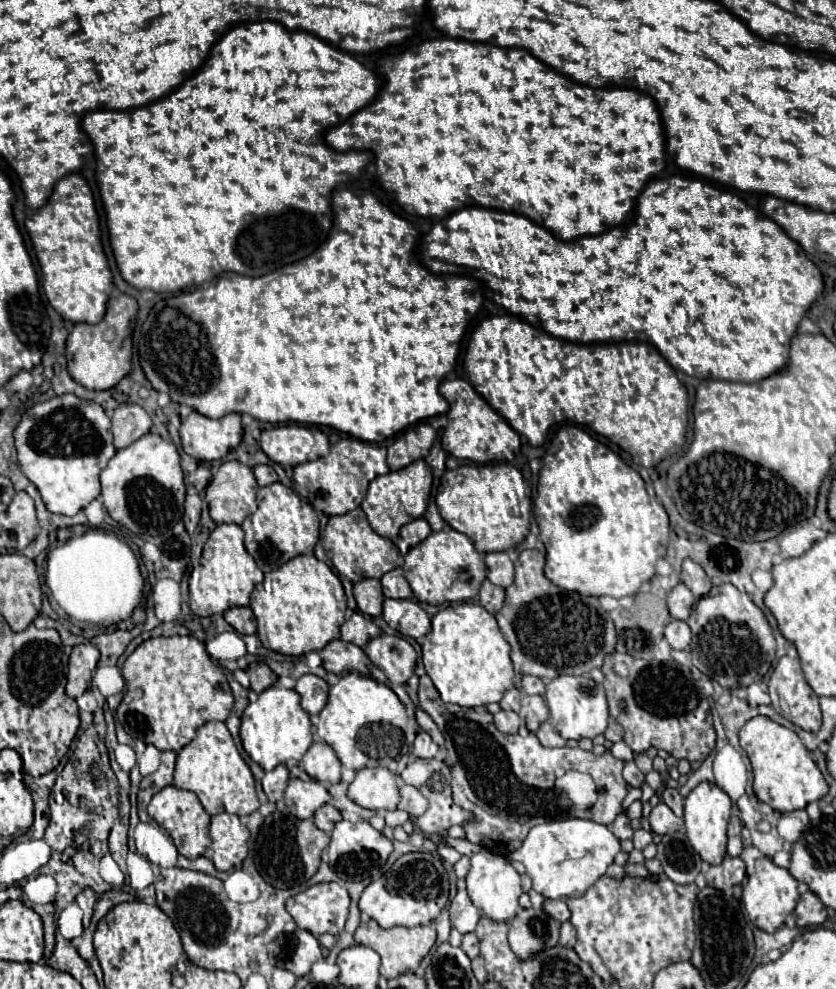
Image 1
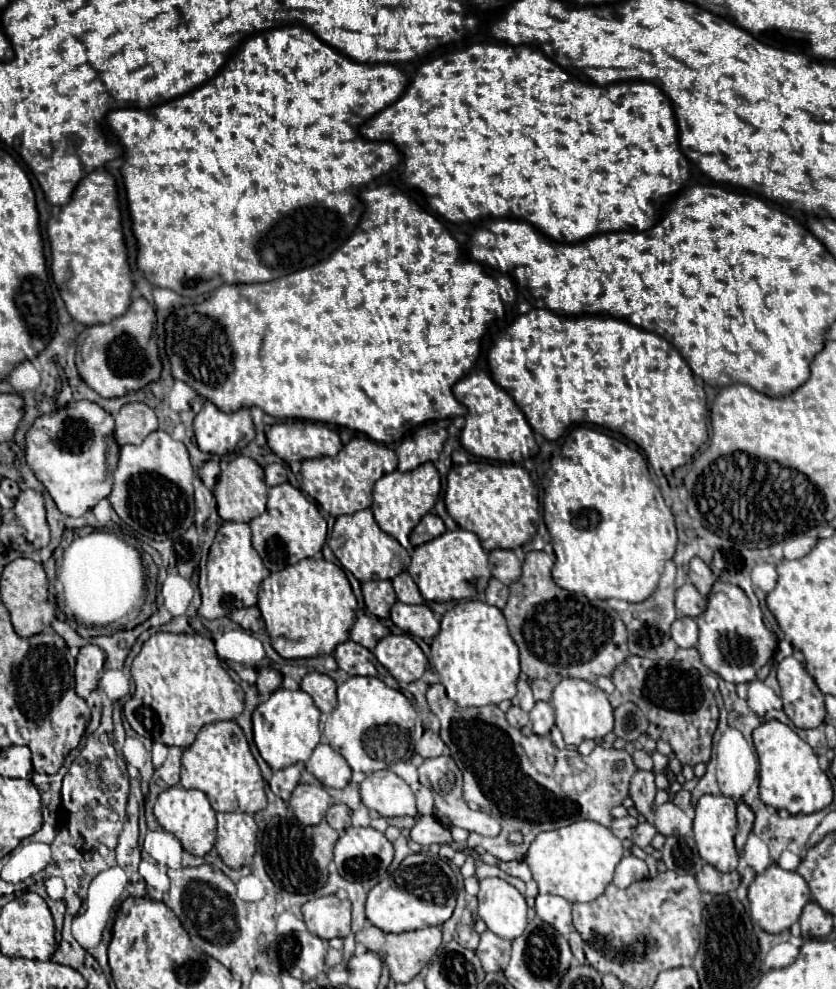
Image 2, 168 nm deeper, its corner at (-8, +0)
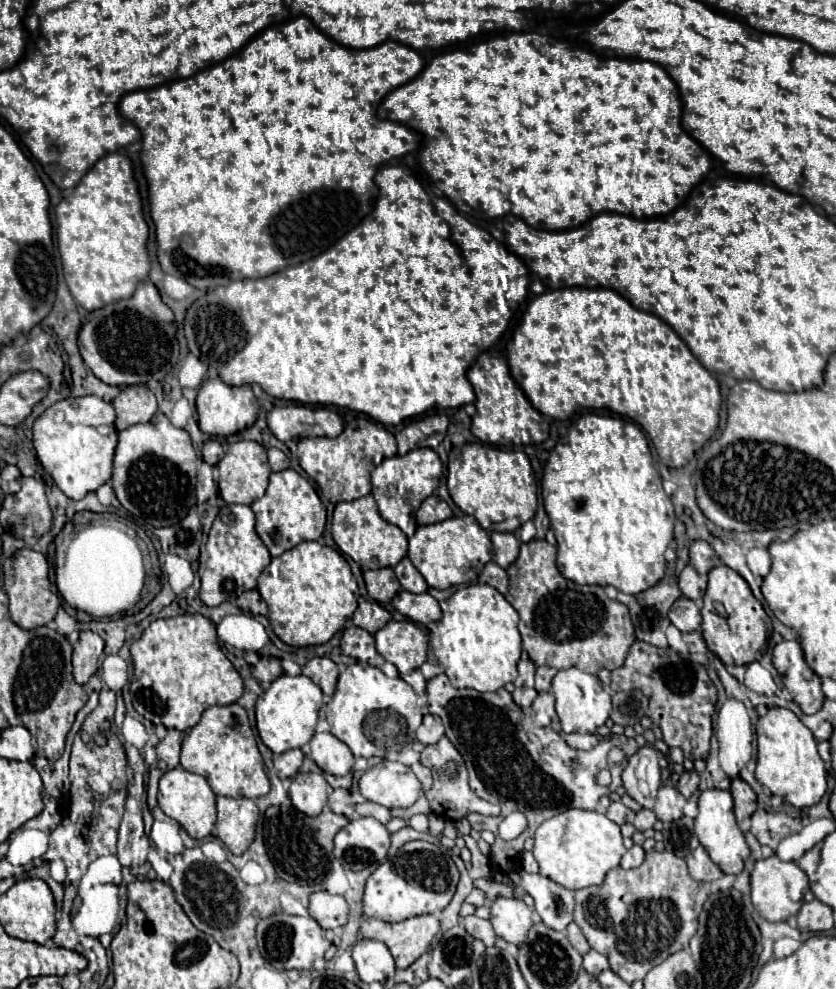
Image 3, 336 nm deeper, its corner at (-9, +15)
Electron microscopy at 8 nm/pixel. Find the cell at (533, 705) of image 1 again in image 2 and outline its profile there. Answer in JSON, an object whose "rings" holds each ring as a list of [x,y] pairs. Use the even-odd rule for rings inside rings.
{"rings":[[[537,701],[529,715],[531,715],[531,723],[533,723],[533,733],[535,735],[549,735],[551,727],[555,725],[553,707],[545,701]]]}

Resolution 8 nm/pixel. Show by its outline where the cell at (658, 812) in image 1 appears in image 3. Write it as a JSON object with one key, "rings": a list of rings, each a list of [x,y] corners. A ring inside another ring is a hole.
{"rings":[[[662,786],[658,790],[658,796],[656,796],[656,806],[654,806],[654,814],[658,820],[662,822],[674,822],[674,820],[680,820],[684,816],[684,804],[688,800],[672,786]]]}

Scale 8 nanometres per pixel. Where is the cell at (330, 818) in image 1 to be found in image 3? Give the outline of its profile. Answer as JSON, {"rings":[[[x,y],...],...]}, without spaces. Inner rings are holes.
{"rings":[[[332,790],[332,794],[328,796],[328,806],[336,814],[342,814],[346,818],[354,818],[354,806],[350,802],[348,790]]]}

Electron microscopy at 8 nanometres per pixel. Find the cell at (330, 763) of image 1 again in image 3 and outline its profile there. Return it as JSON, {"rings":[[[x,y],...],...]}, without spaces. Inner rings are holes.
{"rings":[[[316,732],[310,740],[310,758],[326,772],[334,776],[346,776],[352,772],[354,756],[350,748],[330,732]]]}

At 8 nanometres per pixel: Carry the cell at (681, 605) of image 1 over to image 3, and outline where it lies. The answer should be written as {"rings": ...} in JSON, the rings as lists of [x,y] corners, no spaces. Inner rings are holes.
{"rings":[[[688,564],[678,576],[678,586],[682,590],[682,594],[694,602],[700,602],[706,590],[704,580],[698,576],[698,572]]]}

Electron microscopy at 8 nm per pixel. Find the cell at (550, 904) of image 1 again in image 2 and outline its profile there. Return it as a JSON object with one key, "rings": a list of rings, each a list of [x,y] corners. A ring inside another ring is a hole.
{"rings":[[[537,895],[535,911],[539,919],[555,927],[555,931],[559,931],[561,935],[569,935],[571,931],[575,931],[571,923],[571,903],[567,899],[555,895]]]}

